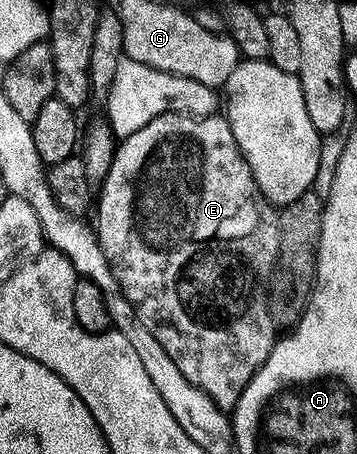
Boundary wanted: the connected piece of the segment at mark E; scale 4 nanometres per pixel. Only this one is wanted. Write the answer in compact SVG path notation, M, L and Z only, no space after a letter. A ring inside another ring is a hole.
M177 112L158 115L145 127L138 129L115 147L112 163L108 174L102 179L102 185L104 187L101 190L99 187L98 203L94 208L94 214L96 210L94 229L99 235L100 244L111 264L115 281L120 288L123 287L121 288L123 295L132 301L138 316L148 325L150 332L157 337L158 342L170 354L170 358L174 360L174 364L178 366L178 370L189 384L208 393L222 411L231 411L238 404L246 384L250 384L252 377L262 368L262 364L268 359L278 341L276 322L272 319L271 308L268 307L268 277L271 276L276 262L278 266L282 255L280 252L280 215L277 207L273 206L258 188L250 164L246 164L234 140L234 132L230 128L227 117L216 112L200 117Z

